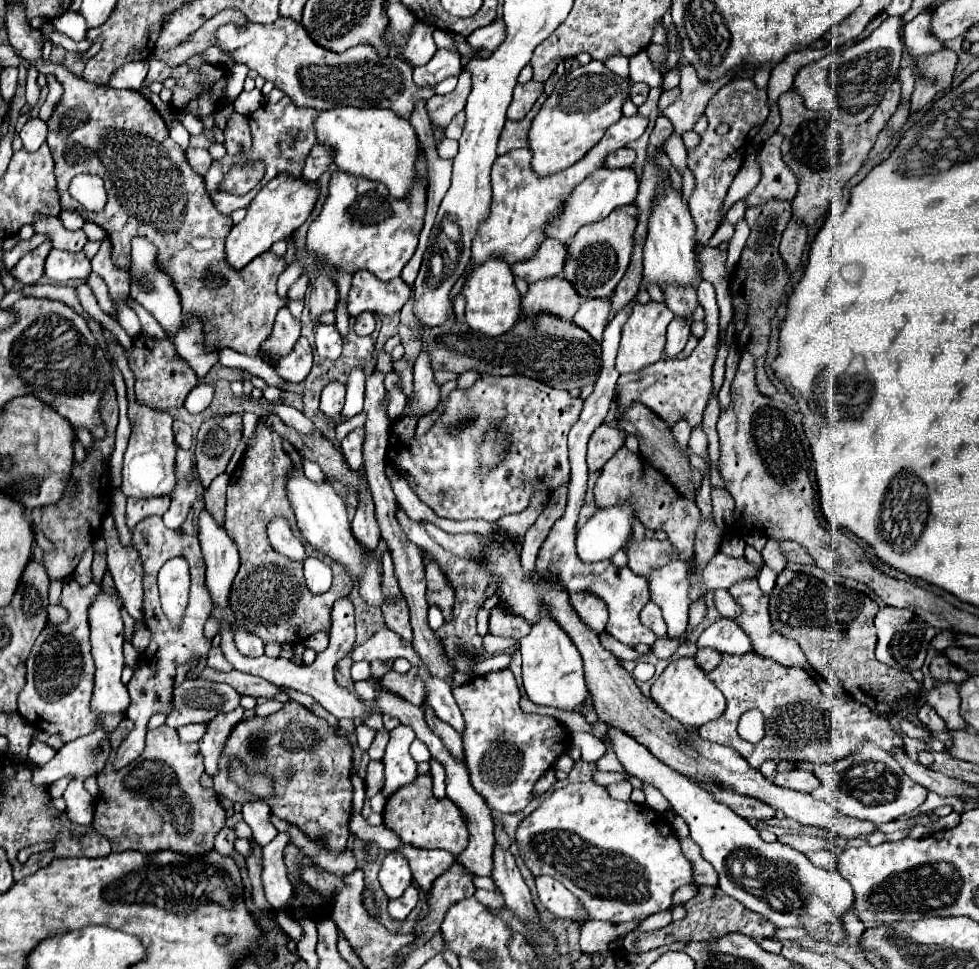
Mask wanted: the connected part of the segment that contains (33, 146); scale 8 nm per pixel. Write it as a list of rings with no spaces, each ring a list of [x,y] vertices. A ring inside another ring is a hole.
[[[29,119],[25,123],[25,127],[21,129],[19,137],[21,137],[23,147],[27,151],[31,151],[31,153],[37,151],[45,143],[45,137],[47,137],[47,125],[45,125],[45,121],[41,121],[41,119]]]

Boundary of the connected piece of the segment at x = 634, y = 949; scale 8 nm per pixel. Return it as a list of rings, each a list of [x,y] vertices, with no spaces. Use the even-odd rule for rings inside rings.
[[[699,887],[699,893],[693,899],[689,899],[683,907],[685,907],[687,915],[681,921],[673,921],[671,925],[657,929],[657,931],[647,931],[647,933],[631,931],[631,933],[627,933],[623,939],[623,949],[629,949],[631,953],[645,953],[649,949],[657,949],[661,945],[667,945],[673,941],[707,941],[713,937],[723,937],[731,931],[743,933],[753,939],[771,937],[775,933],[775,927],[771,925],[771,921],[767,921],[759,913],[749,911],[745,905],[741,905],[733,897],[725,895],[719,887]]]

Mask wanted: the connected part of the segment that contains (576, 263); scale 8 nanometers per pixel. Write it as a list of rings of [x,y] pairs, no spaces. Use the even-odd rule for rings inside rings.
[[[625,205],[611,211],[605,219],[597,223],[583,225],[571,239],[567,247],[567,261],[565,261],[565,279],[569,279],[581,297],[609,297],[621,277],[627,271],[631,261],[631,241],[635,235],[637,225],[637,207]]]

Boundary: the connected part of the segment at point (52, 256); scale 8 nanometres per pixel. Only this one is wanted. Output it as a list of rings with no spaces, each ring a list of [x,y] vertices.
[[[51,249],[45,261],[45,275],[55,283],[65,283],[69,279],[85,279],[91,273],[91,261],[85,253],[71,253],[61,249]]]

